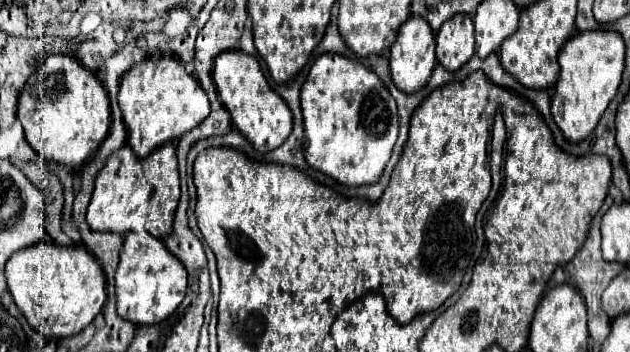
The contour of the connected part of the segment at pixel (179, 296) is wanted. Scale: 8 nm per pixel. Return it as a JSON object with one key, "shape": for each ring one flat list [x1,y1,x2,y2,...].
{"shape":[[130,231,124,235,124,247,120,251,120,263,116,269,116,297,118,315,136,325,160,323,174,313,186,295,188,277,184,265,164,247,160,239,154,239,146,231]]}

